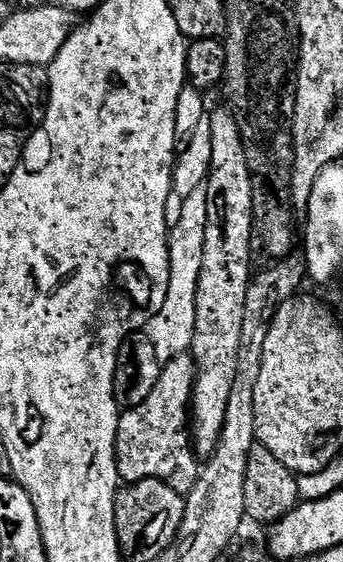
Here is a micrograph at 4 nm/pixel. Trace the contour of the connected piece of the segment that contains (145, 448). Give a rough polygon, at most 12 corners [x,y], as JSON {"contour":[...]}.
{"contour":[[190,356],[160,368],[147,398],[120,416],[120,482],[193,491]]}

